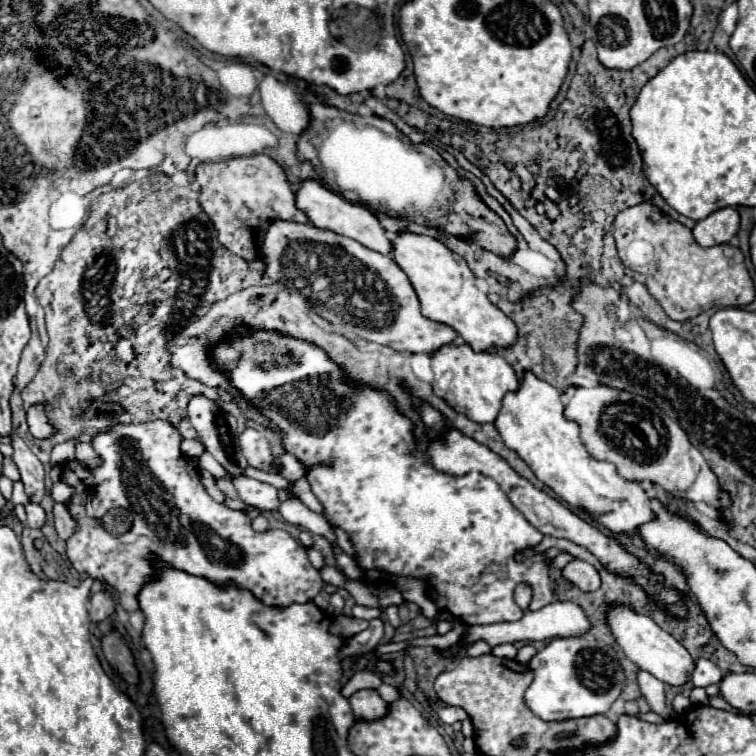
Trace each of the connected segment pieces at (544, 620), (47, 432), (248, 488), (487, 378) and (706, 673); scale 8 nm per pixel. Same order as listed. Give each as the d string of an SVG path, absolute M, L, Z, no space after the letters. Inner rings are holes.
M554 601L554 603L548 603L546 607L542 607L538 611L526 611L522 619L512 621L512 623L474 625L474 627L468 629L468 633L464 635L464 639L470 641L468 645L472 645L472 643L476 643L476 641L482 639L482 641L486 641L488 645L494 647L492 649L494 656L513 659L518 649L509 643L518 643L518 641L544 641L544 639L552 639L552 637L572 637L576 633L586 633L588 629L590 629L590 621L588 621L588 617L584 615L584 611L578 605Z
M46 403L30 405L26 411L26 423L28 423L30 435L36 439L48 439L48 437L56 435L56 427L52 425L52 421L48 417Z
M246 475L242 477L232 477L232 483L236 491L240 493L242 501L248 503L250 507L258 509L260 512L275 511L278 508L278 498L276 498L276 487L250 479Z
M468 343L462 345L444 345L438 353L430 355L434 371L434 391L458 413L470 417L476 423L494 423L500 411L500 401L508 391L518 389L518 377L514 369L496 353L496 351L474 351ZM444 373L452 373L450 385L446 391L438 391L438 379Z
M708 659L694 661L694 673L690 675L690 681L694 687L708 687L712 683L718 683L722 677L724 677L724 673L712 661L708 661Z

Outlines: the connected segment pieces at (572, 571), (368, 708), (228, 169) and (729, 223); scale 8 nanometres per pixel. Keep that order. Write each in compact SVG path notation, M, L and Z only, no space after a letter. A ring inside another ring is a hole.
M580 559L570 561L564 569L562 569L564 579L568 579L572 585L576 585L582 591L596 591L600 587L600 575L598 571Z
M360 689L348 701L354 717L362 721L376 721L378 717L384 717L388 709L388 703L382 701L382 697L378 697L374 689Z
M268 155L234 157L218 163L200 163L194 181L200 187L198 203L218 229L218 241L246 261L260 257L266 227L276 219L308 223L308 217L294 207L294 191L286 181L284 169ZM262 227L262 229L254 229Z
M724 207L698 221L694 227L694 239L702 247L714 247L728 243L740 227L740 215L734 207Z

